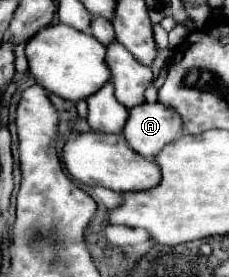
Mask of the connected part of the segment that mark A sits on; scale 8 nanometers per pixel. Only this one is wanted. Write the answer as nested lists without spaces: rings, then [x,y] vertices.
[[[145,103],[129,111],[123,135],[133,151],[143,157],[155,157],[165,145],[183,135],[183,121],[173,107]]]

